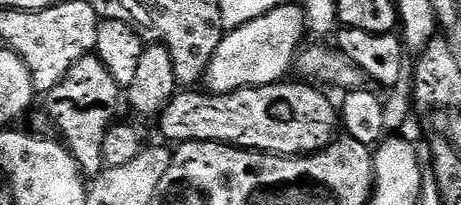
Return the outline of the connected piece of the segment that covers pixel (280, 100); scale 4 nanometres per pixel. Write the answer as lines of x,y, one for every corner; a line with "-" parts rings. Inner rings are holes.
279,82
213,94
206,90
179,90
162,109
156,123
168,139
174,140
175,145
188,142
220,142
231,144
234,148
250,148
254,152
273,152
275,156
310,156
321,148
327,148
339,135
340,112
335,101
333,104
322,93
325,91
321,87
310,82
290,83

